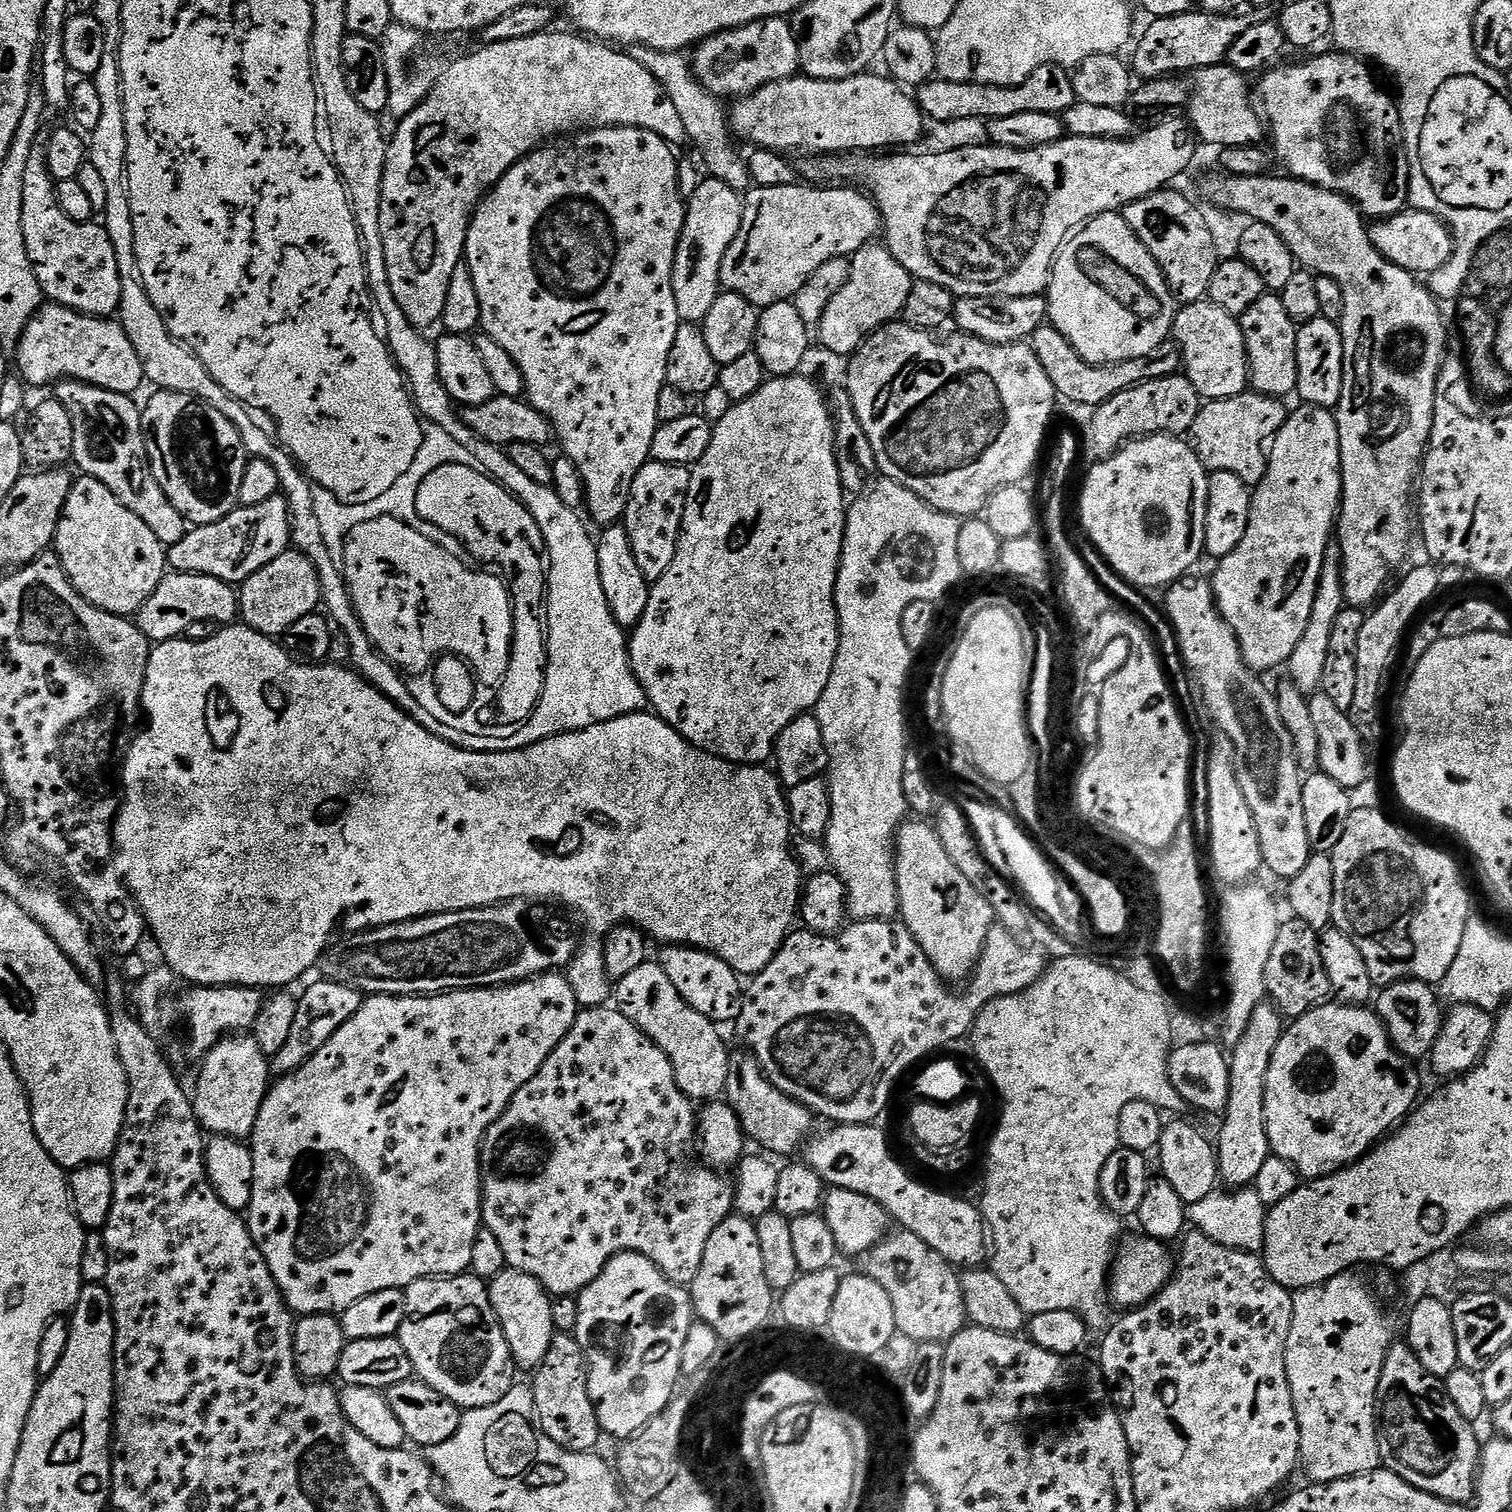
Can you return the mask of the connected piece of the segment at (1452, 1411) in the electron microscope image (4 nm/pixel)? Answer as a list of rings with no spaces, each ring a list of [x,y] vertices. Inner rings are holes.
[[[1406,1342],[1393,1343],[1391,1350],[1386,1354],[1376,1402],[1378,1405],[1376,1437],[1380,1443],[1381,1465],[1426,1494],[1448,1500],[1451,1504],[1469,1503],[1476,1490],[1482,1440],[1476,1437],[1476,1432],[1472,1429],[1475,1428],[1473,1421],[1462,1418],[1454,1402],[1450,1402],[1450,1394],[1446,1394],[1443,1379],[1430,1374],[1430,1370],[1426,1370],[1426,1366],[1418,1362],[1418,1354],[1414,1354],[1414,1350]]]

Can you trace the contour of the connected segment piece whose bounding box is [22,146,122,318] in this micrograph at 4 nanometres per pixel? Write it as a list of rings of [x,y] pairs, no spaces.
[[[40,146],[33,148],[30,154],[30,162],[26,162],[26,174],[22,182],[22,238],[26,238],[26,254],[30,258],[32,269],[40,283],[40,289],[44,292],[45,297],[53,304],[61,304],[64,308],[81,312],[87,316],[99,316],[101,318],[111,317],[113,314],[119,313],[120,299],[122,298],[122,282],[120,281],[120,271],[118,270],[118,258],[114,254],[114,242],[110,242],[107,230],[99,223],[79,224],[70,218],[66,218],[66,214],[62,214],[62,210],[58,206],[56,186],[57,181],[53,180],[50,170],[48,169],[48,158],[45,149]]]

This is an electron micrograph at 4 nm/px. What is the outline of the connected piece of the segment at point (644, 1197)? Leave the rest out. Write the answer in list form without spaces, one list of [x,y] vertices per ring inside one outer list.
[[[601,1006],[599,1008],[585,1008],[577,1011],[574,1026],[570,1026],[570,1030],[566,1034],[566,1038],[562,1038],[562,1042],[558,1042],[558,1046],[550,1054],[550,1058],[546,1058],[546,1062],[542,1066],[542,1070],[538,1070],[538,1074],[534,1074],[534,1078],[530,1078],[530,1082],[526,1086],[522,1086],[522,1090],[518,1090],[518,1094],[512,1096],[512,1101],[508,1104],[508,1108],[498,1118],[498,1122],[494,1122],[494,1126],[490,1126],[490,1130],[484,1136],[484,1144],[480,1147],[480,1163],[482,1165],[482,1183],[484,1186],[484,1214],[482,1217],[483,1227],[490,1230],[490,1234],[494,1234],[494,1238],[498,1238],[499,1244],[502,1245],[502,1254],[504,1255],[504,1263],[508,1268],[516,1268],[519,1272],[525,1272],[533,1276],[537,1282],[543,1287],[545,1292],[553,1297],[557,1296],[576,1296],[586,1286],[590,1286],[590,1282],[594,1282],[594,1278],[598,1278],[598,1274],[602,1274],[602,1270],[606,1266],[606,1262],[610,1262],[610,1258],[614,1258],[623,1252],[637,1252],[643,1256],[648,1256],[650,1262],[654,1262],[654,1266],[658,1266],[658,1270],[662,1270],[664,1277],[670,1282],[681,1286],[691,1285],[692,1279],[698,1274],[698,1270],[702,1266],[702,1254],[706,1254],[706,1242],[710,1242],[710,1234],[714,1234],[714,1230],[727,1216],[733,1215],[733,1193],[734,1184],[731,1179],[727,1180],[727,1175],[721,1174],[717,1169],[711,1166],[705,1166],[703,1163],[692,1161],[692,1152],[694,1156],[694,1137],[698,1132],[698,1112],[694,1107],[693,1101],[689,1100],[688,1095],[678,1086],[676,1075],[674,1074],[674,1066],[670,1062],[670,1058],[666,1058],[666,1054],[655,1044],[647,1034],[642,1030],[638,1030],[638,1026],[634,1026],[634,1022],[630,1022],[630,1018],[626,1018],[620,1013],[619,1008],[615,1006]]]

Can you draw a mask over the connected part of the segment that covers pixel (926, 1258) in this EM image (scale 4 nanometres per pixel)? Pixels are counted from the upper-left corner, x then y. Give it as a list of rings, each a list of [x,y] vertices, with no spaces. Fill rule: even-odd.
[[[903,1230],[889,1231],[879,1244],[875,1244],[860,1255],[858,1264],[860,1264],[859,1271],[863,1275],[874,1278],[874,1282],[878,1282],[882,1290],[890,1294],[890,1302],[894,1306],[896,1331],[901,1337],[904,1335],[906,1339],[916,1344],[938,1342],[947,1345],[948,1341],[957,1336],[969,1323],[966,1302],[962,1298],[961,1273],[949,1264],[946,1258],[942,1258],[942,1254],[930,1250],[930,1246],[926,1246],[926,1242],[918,1238],[918,1234]]]

